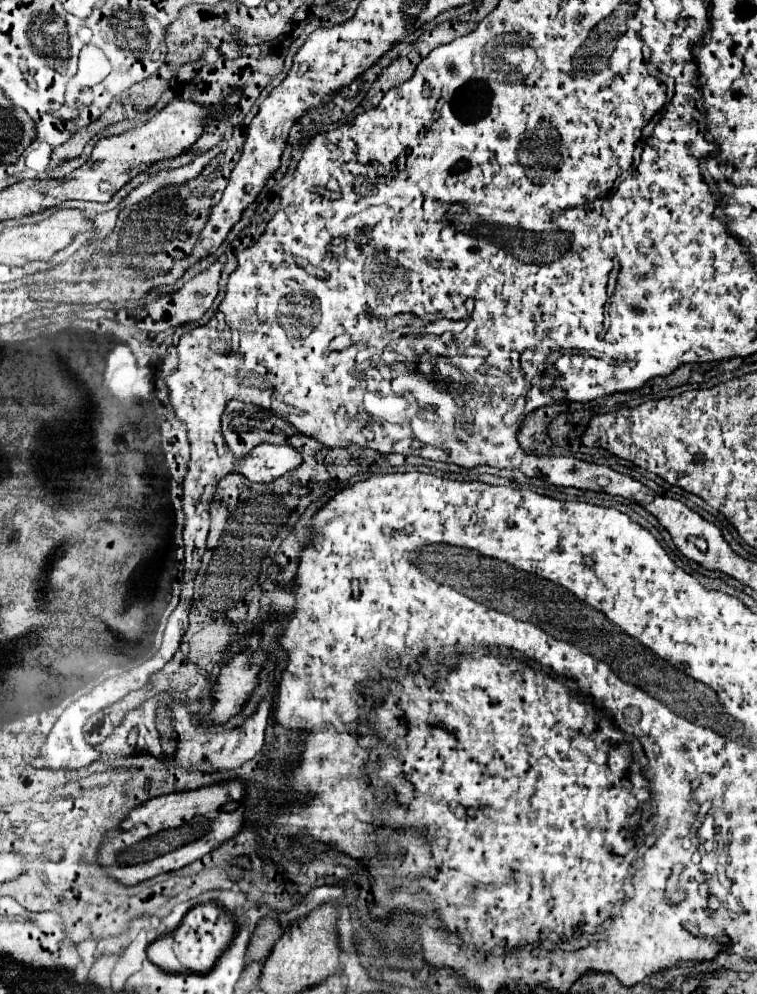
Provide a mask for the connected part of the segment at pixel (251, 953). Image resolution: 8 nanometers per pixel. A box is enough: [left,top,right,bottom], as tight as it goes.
[246,919,282,961]

